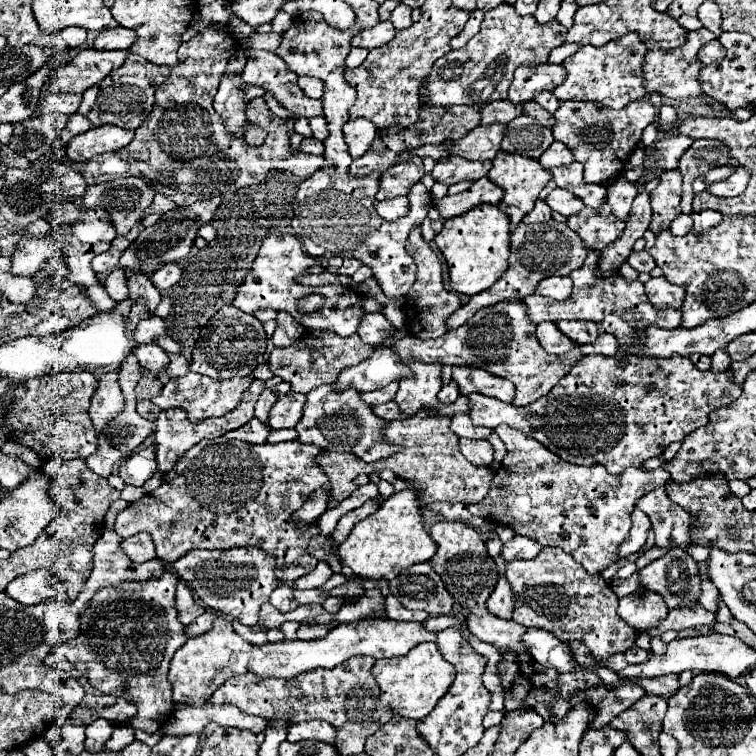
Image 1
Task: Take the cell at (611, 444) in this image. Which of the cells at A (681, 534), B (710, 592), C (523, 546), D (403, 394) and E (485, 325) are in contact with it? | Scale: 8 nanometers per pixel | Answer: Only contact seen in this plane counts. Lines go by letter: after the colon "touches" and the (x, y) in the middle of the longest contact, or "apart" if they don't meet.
A: apart
B: apart
C: apart
D: touches (468, 405)
E: touches (550, 389)

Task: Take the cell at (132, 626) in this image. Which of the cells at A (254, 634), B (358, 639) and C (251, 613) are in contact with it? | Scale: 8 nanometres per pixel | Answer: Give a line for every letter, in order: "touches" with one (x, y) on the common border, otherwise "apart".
A: apart
B: touches (168, 671)
C: touches (175, 573)

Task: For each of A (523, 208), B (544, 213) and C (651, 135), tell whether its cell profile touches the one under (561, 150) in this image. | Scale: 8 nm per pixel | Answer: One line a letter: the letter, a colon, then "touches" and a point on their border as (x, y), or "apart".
A: touches (543, 166)
B: apart
C: apart

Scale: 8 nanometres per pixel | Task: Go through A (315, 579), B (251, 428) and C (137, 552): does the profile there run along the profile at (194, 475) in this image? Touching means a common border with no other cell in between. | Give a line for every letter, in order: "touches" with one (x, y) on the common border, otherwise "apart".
A: touches (307, 573)
B: touches (243, 440)
C: touches (151, 537)

